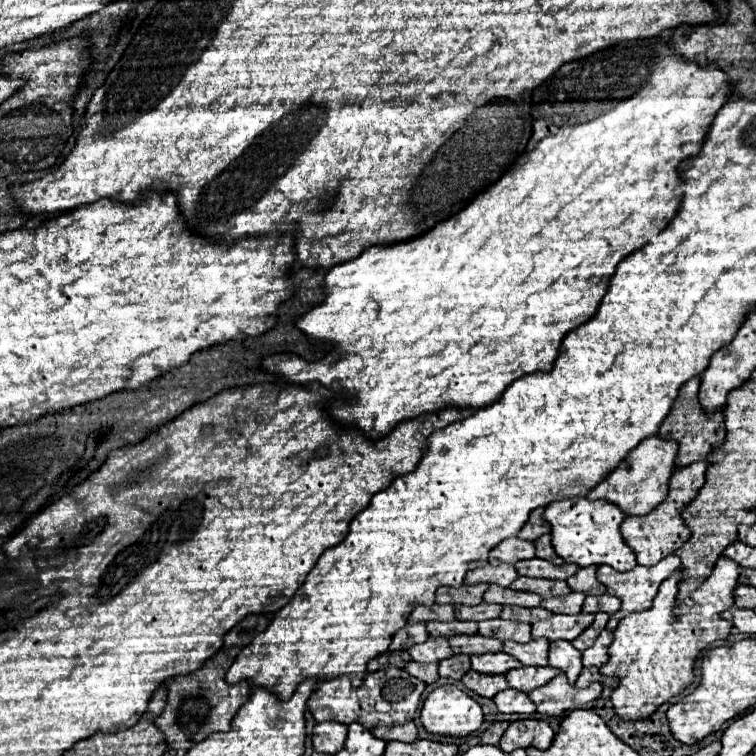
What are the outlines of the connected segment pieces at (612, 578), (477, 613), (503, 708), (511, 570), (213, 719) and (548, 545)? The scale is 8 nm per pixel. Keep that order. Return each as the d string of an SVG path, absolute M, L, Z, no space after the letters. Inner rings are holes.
M670 554L668 558L660 560L656 566L636 566L628 572L618 572L612 566L600 566L596 572L596 578L606 586L608 594L616 596L616 598L624 598L624 612L628 612L634 600L630 598L650 598L650 606L652 600L658 592L658 586L674 572L680 568L680 558L676 554Z
M482 602L482 604L476 604L476 606L464 606L464 604L456 604L454 606L456 610L456 618L458 620L488 620L488 618L498 618L500 612L502 612L502 606L500 604L488 604L488 602Z
M514 688L498 692L492 700L496 702L500 712L508 712L508 714L512 714L512 712L516 712L516 714L534 714L536 712L536 706L532 706L532 700L528 698L528 694L518 692Z
M500 564L500 566L484 566L484 568L476 568L476 570L470 570L464 578L464 584L480 584L480 582L486 582L486 584L498 584L498 586L504 586L508 588L514 580L518 578L518 572L512 564Z
M250 614L242 622L238 622L226 636L224 636L224 646L216 656L206 660L194 674L186 676L176 676L168 684L168 700L164 712L156 718L156 724L160 730L166 734L166 742L174 750L188 750L196 742L202 742L214 732L228 730L234 714L240 710L240 706L248 700L250 696L250 684L248 682L238 682L238 684L228 684L226 682L226 672L232 666L234 658L242 650L244 644L248 644L258 632L264 632L268 628L270 616L268 614Z
M550 534L542 536L542 538L540 538L540 540L536 540L534 544L536 544L536 556L546 558L546 560L552 560L554 564L562 564L562 562L564 562L564 560L554 552L552 542L550 542Z

